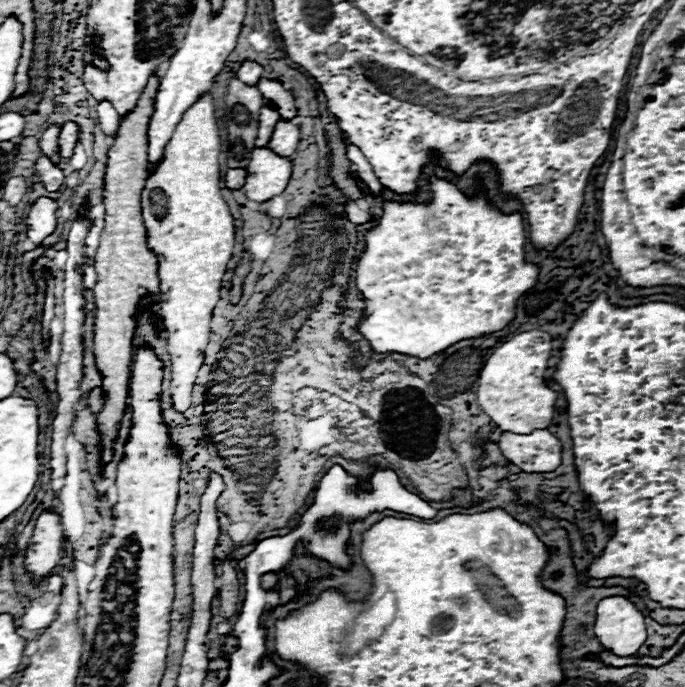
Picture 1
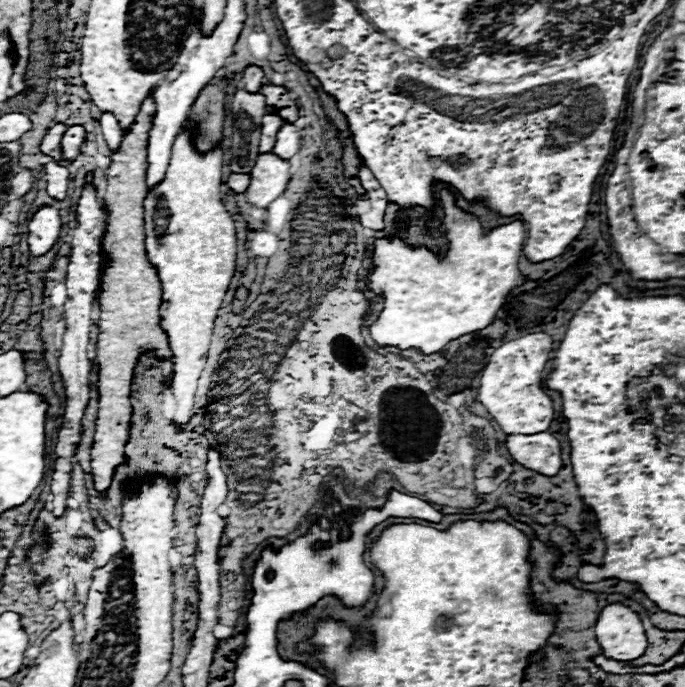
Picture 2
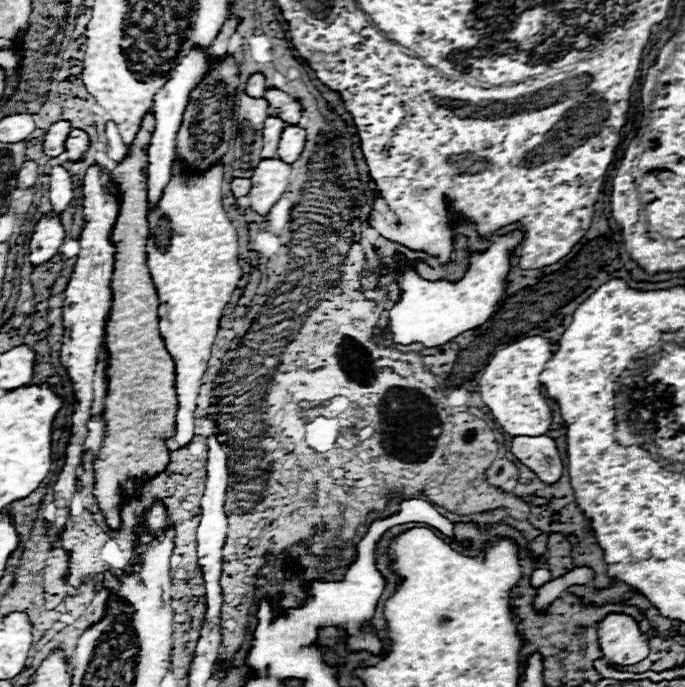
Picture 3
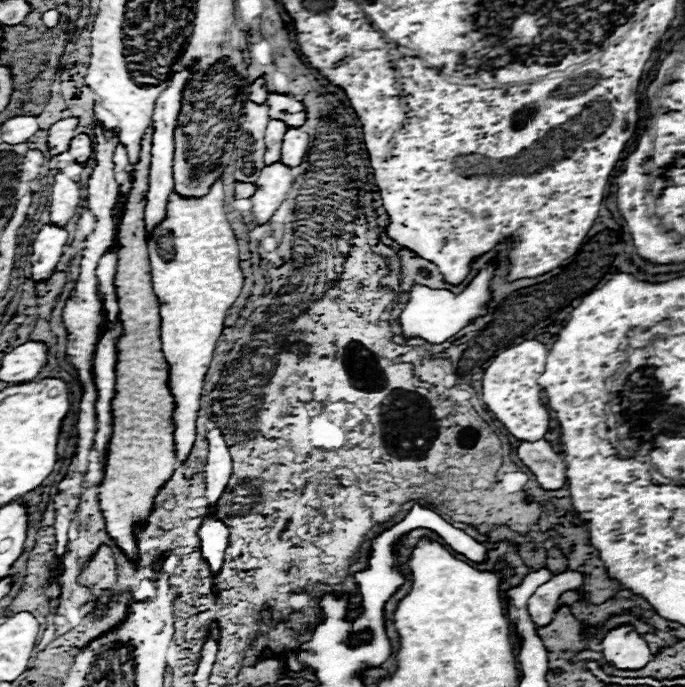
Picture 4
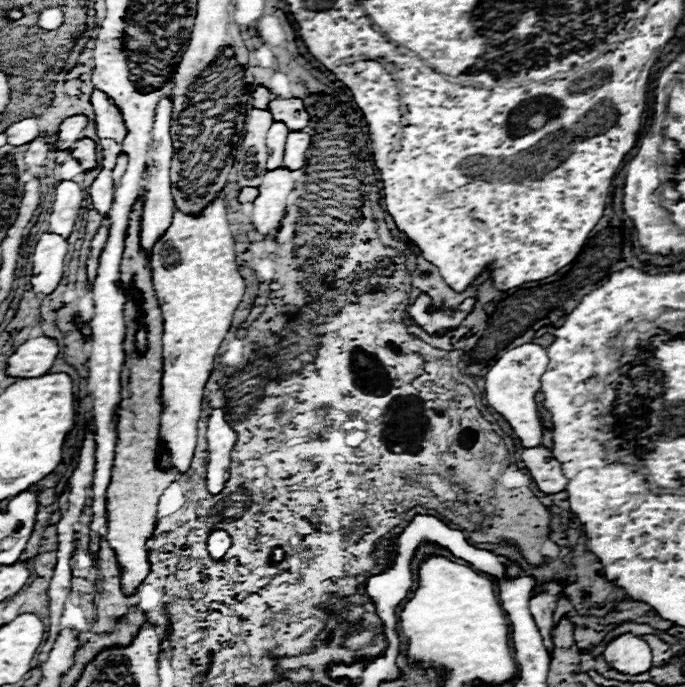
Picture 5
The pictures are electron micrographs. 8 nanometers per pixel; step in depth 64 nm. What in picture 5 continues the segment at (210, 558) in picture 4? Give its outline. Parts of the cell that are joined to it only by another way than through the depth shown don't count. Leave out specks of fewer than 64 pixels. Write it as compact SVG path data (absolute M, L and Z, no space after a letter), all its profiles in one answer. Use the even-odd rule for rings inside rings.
M212 532L208 538L208 552L212 554L212 558L220 558L226 550L230 548L230 538L226 532Z

